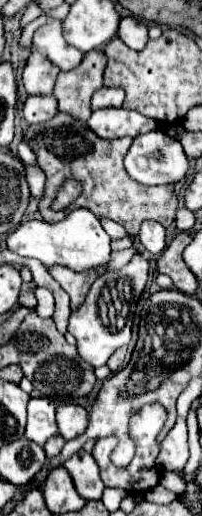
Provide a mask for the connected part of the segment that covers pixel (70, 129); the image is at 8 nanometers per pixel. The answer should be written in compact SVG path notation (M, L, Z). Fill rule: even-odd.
M59 112L51 122L45 122L45 126L29 126L27 134L23 136L25 142L31 146L31 150L37 156L37 162L41 170L47 176L45 192L39 202L39 214L45 222L57 222L63 216L69 214L69 210L75 210L75 206L87 206L97 216L107 216L121 224L129 236L137 236L141 222L155 220L163 226L169 226L175 220L177 210L177 198L173 192L173 184L165 186L143 186L127 174L123 166L123 158L131 146L131 138L117 138L117 140L103 140L95 136L85 122L79 122L71 118L69 114ZM75 176L83 182L83 192L77 198L77 202L69 204L61 212L49 210L49 204L53 202L57 188L67 180Z

